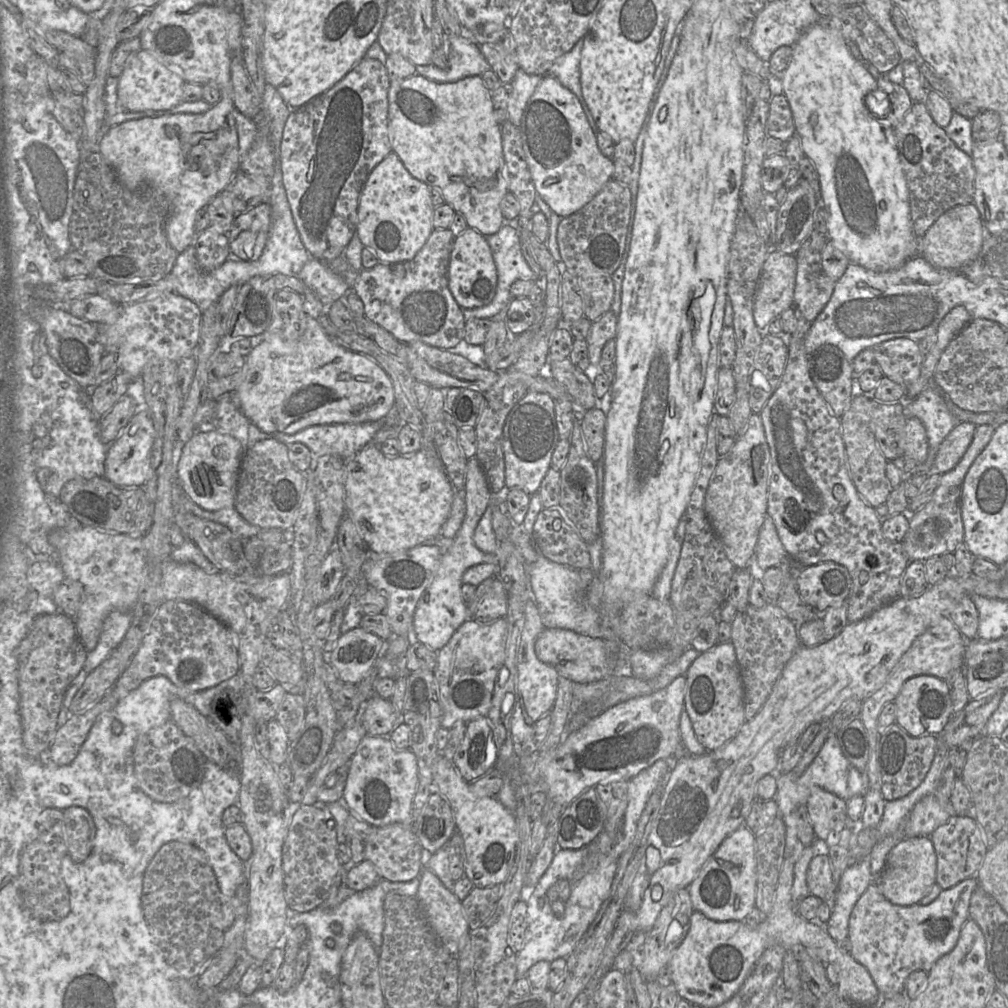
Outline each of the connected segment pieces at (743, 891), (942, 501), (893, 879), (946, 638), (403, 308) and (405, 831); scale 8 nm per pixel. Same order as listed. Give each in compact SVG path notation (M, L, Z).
M741 825L708 858L688 887L694 910L717 921L743 921L753 910L757 895L756 835Z
M990 424L976 426L969 448L952 470L941 475L931 500L918 511L909 514L909 529L902 543L910 561L924 562L933 556L954 553L959 544L964 542L964 526L960 508L963 481L974 460L991 440L995 427Z
M928 836L902 838L888 853L878 887L892 904L909 906L919 903L936 882L936 854Z
M946 616L939 618L936 623L932 623L924 633L914 640L910 648L904 653L891 671L883 686L862 701L862 709L859 718L867 731L870 748L869 761L865 771L868 788L881 791L881 774L878 764L878 741L881 736L877 732L877 721L883 706L895 700L903 684L909 678L918 675L932 675L945 680L949 678L955 670L961 667L964 668L966 645L967 640L962 636L951 619Z
M435 229L432 231L428 240L424 244L424 246L418 251L414 258L408 261L397 262L397 263L383 263L379 262L376 266L371 269L362 269L359 272L359 275L354 283L353 290L356 291L358 296L364 303L365 308L365 316L377 323L387 331L389 331L395 338L404 343L408 343L411 341L421 341L428 345L438 347L440 349L448 349L455 347L463 338L465 334L465 324L466 320L464 318L463 309L471 309L471 308L462 308L455 300L453 294L451 293L448 285L448 269L450 256L454 245L455 236L450 229Z
M398 823L377 827L364 843L365 859L373 863L381 878L405 882L420 877L427 853L410 827Z

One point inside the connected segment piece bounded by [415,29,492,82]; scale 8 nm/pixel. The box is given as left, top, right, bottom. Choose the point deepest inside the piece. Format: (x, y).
(465, 59)

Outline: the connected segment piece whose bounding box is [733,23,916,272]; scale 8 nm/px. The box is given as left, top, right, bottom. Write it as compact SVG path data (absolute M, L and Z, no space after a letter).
M817 23L805 30L793 45L793 54L789 66L780 79L771 76L768 63L761 60L745 41L738 40L734 43L734 55L739 66L744 71L758 75L763 81L772 83L775 90L781 91L787 98L795 124L796 135L799 137L803 152L814 164L820 180L820 206L828 213L828 240L832 241L850 260L866 269L876 272L886 272L898 269L908 259L912 258L912 242L916 238L910 217L909 191L906 178L901 167L901 162L896 147L894 128L884 118L873 116L866 107L865 97L868 93L877 89L877 81L868 70L865 69L851 54L846 42L836 30L829 30L827 27Z

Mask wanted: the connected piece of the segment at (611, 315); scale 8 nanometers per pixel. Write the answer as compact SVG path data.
M611 310L592 323L585 338L588 344L588 355L592 366L599 367L603 347L617 335L618 316Z

